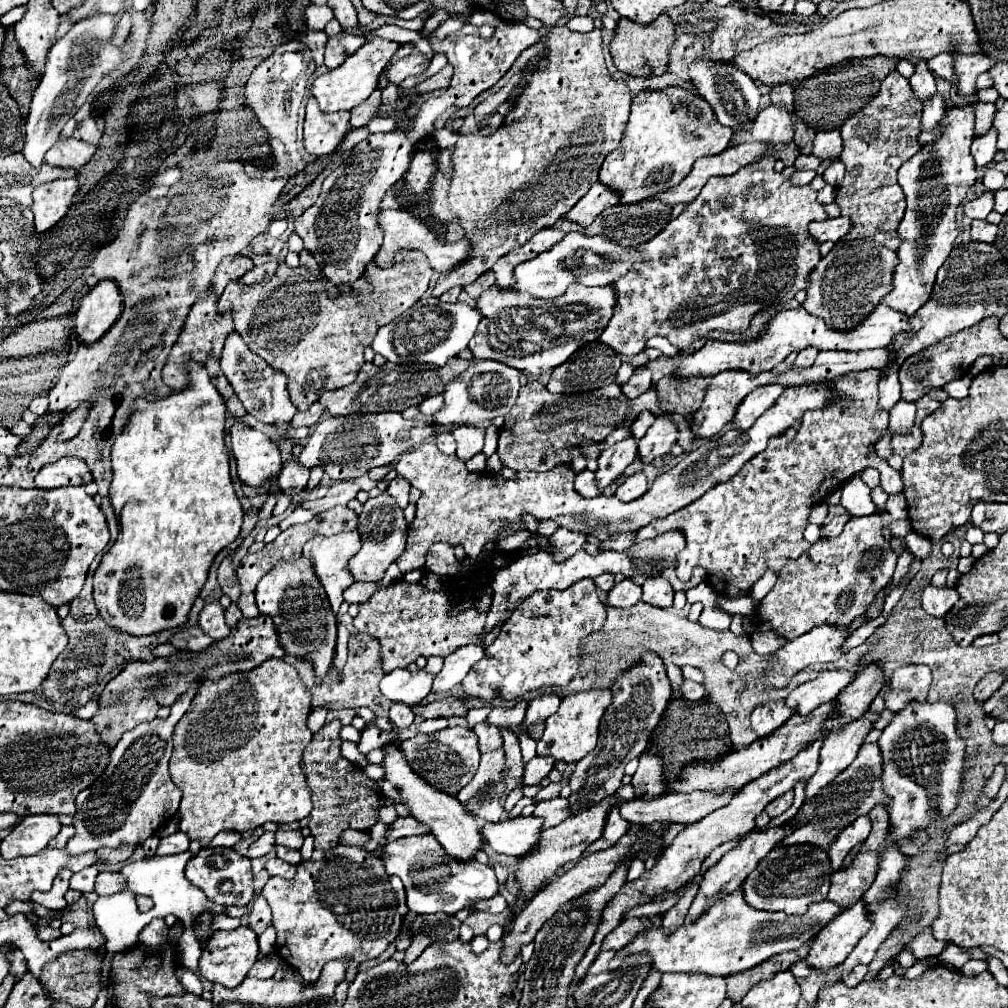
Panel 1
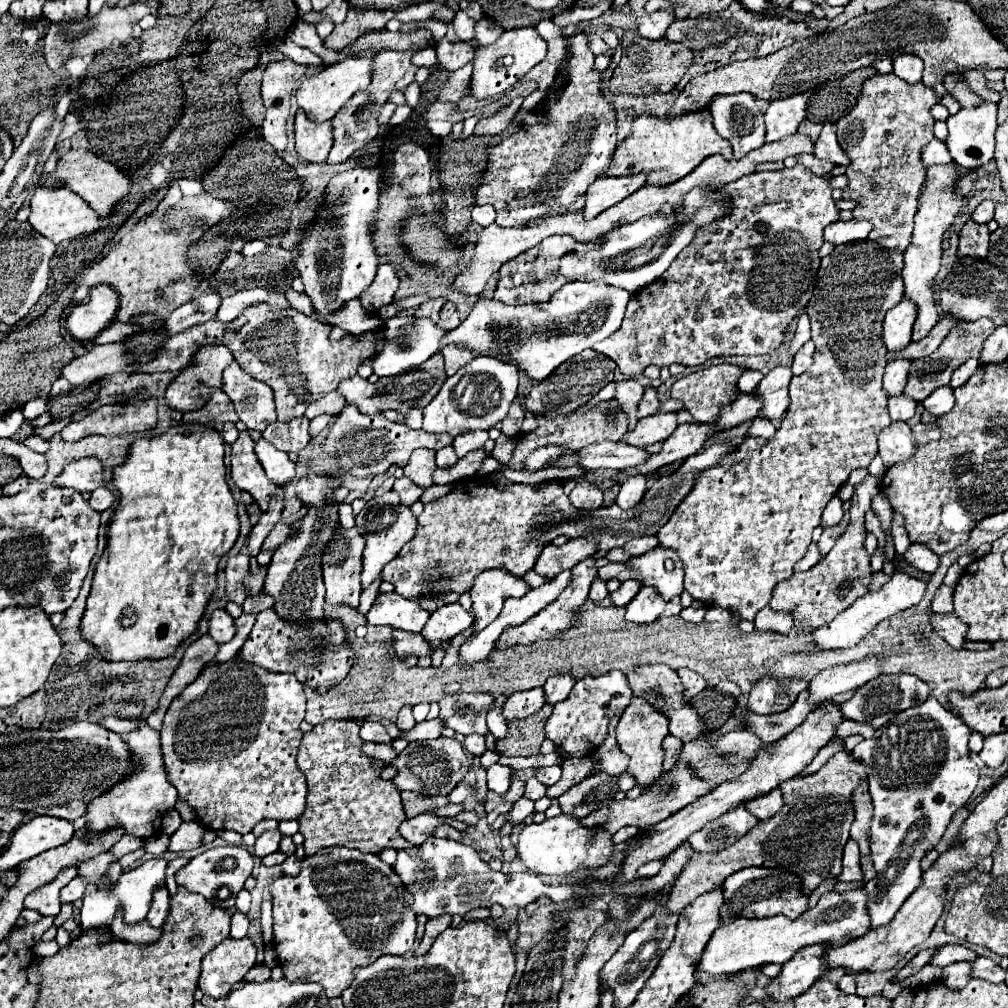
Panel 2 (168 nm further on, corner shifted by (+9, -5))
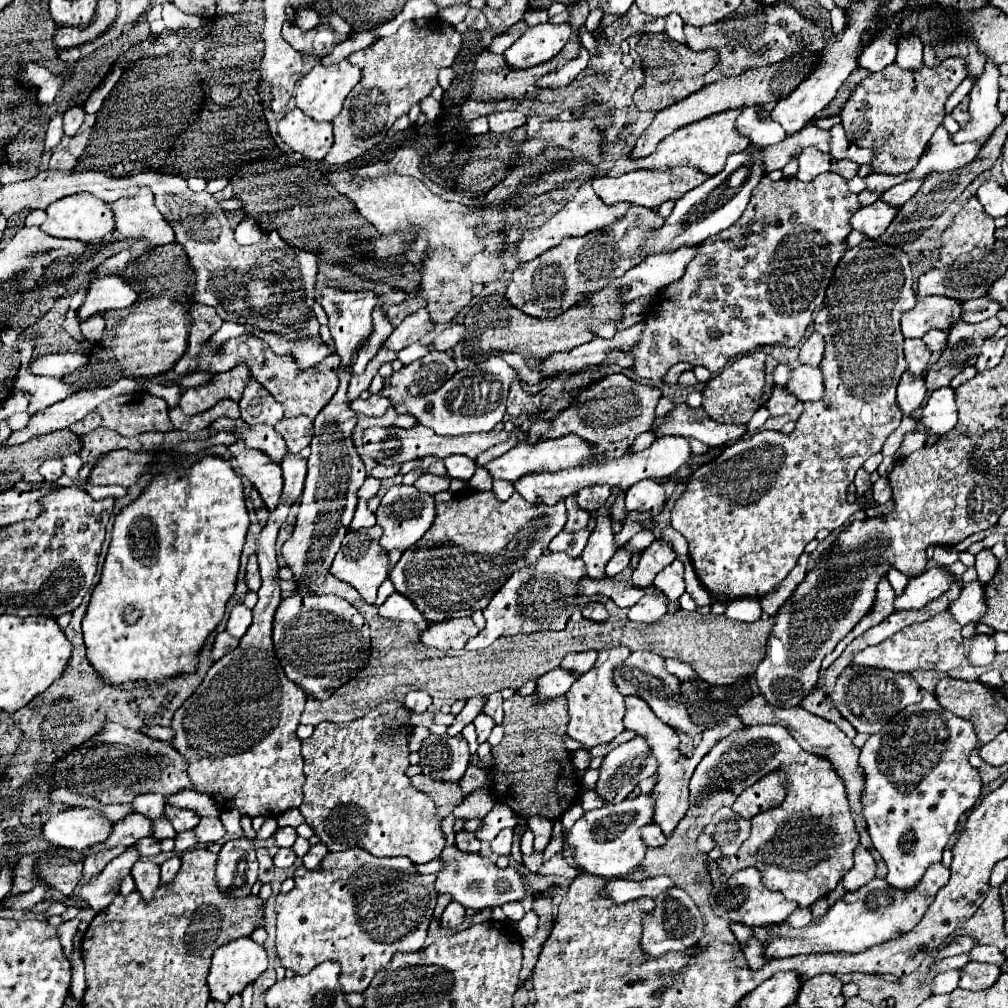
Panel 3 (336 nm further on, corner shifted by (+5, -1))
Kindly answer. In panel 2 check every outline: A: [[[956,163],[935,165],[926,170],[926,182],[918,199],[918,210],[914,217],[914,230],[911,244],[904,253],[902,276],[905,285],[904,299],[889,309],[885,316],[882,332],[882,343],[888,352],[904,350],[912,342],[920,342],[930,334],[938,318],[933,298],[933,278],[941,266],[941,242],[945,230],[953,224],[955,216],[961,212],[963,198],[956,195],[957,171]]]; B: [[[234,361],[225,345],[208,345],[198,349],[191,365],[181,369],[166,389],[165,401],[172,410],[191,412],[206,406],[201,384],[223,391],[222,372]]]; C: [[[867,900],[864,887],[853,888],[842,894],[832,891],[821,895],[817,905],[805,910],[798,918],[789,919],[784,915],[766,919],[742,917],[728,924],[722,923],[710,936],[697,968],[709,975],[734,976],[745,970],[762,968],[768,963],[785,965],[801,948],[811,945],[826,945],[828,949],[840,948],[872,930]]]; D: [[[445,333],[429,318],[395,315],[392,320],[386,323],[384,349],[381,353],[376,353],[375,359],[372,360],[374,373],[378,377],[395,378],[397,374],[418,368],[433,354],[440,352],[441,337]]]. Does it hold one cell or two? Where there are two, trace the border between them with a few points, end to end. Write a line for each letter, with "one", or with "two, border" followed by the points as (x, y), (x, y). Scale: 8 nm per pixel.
A: two, border (904, 299), (910, 299), (917, 308), (911, 332), (912, 340)
B: one
C: one
D: one

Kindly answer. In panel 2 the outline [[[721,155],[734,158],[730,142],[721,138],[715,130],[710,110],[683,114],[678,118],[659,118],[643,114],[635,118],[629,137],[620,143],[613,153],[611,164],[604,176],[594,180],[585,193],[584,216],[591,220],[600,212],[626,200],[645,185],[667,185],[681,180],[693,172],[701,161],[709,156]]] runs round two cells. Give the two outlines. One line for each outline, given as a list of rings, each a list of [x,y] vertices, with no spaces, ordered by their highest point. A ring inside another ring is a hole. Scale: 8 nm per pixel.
[[[709,109],[671,119],[643,114],[633,121],[630,136],[618,145],[604,175],[622,177],[644,173],[646,185],[667,185],[688,176],[701,161],[714,155],[721,155],[727,160],[734,158],[730,142],[721,138],[715,130]]]
[[[644,173],[632,174],[622,177],[601,176],[590,184],[585,193],[584,216],[591,220],[600,212],[615,206],[618,202],[626,200],[634,192],[645,187],[647,176]]]

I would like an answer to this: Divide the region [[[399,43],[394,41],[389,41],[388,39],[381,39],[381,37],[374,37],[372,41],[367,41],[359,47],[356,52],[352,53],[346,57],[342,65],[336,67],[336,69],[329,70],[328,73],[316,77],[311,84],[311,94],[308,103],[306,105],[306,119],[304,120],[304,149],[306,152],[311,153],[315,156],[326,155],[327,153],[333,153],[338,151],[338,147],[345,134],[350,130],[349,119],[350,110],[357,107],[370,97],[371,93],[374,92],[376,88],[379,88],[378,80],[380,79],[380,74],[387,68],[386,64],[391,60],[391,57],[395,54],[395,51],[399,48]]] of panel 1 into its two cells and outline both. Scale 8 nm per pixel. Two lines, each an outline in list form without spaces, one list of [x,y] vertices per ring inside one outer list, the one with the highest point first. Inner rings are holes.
[[[374,37],[372,41],[365,42],[356,52],[346,57],[342,65],[316,77],[311,84],[311,94],[318,102],[320,109],[325,113],[350,111],[357,105],[364,103],[371,93],[379,88],[380,74],[387,68],[386,64],[391,60],[399,46],[399,43],[394,41]]]
[[[314,96],[309,97],[304,120],[304,149],[315,156],[338,151],[345,134],[350,130],[349,111],[325,113]]]

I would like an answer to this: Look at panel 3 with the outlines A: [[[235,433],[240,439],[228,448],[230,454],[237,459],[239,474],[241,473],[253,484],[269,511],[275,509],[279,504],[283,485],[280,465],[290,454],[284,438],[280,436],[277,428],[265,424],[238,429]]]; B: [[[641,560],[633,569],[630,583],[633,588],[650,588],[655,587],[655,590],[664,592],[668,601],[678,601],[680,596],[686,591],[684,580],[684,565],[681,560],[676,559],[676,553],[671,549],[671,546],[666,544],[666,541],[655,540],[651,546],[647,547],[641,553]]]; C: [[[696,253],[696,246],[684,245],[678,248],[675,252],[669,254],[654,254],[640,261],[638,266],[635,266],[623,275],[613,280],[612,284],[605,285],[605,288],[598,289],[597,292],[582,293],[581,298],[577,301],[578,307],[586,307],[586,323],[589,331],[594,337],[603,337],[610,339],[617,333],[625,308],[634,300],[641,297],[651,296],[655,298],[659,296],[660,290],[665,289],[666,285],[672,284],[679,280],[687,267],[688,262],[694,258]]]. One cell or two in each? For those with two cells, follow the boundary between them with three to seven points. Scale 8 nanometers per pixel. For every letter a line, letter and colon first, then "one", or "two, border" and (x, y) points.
A: two, border (240, 439), (249, 447), (260, 449), (274, 462), (280, 464)
B: two, border (675, 559), (654, 577), (654, 585)
C: one

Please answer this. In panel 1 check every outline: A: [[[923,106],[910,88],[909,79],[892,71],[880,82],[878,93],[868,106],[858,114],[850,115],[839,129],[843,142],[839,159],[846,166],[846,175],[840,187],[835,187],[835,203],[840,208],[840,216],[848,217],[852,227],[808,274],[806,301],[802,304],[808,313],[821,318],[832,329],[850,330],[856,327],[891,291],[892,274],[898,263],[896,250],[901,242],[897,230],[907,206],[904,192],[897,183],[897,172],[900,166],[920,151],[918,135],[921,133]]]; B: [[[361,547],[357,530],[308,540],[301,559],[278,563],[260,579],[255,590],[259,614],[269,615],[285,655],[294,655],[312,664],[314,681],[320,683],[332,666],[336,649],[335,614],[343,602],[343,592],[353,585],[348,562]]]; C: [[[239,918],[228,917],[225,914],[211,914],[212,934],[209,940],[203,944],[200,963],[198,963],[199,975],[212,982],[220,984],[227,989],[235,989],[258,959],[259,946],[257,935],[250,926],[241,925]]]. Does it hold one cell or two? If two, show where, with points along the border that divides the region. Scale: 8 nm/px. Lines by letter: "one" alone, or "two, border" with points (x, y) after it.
A: two, border (838, 241), (867, 238), (895, 250)
B: two, border (303, 556), (309, 560), (313, 572), (325, 592), (330, 608), (335, 613)
C: two, border (240, 925), (232, 929), (212, 931)

